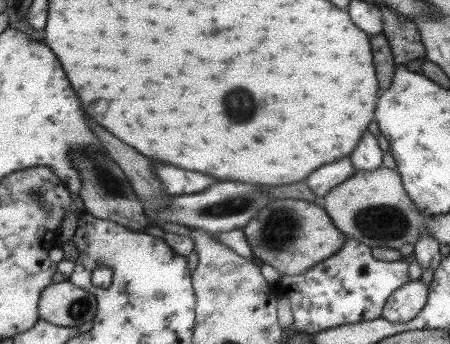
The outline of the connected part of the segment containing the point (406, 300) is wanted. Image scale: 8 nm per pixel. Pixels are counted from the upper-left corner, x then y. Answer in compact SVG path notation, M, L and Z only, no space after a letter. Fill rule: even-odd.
M421 279L410 280L390 296L389 302L383 307L381 318L391 323L405 323L415 319L426 304L429 291Z

